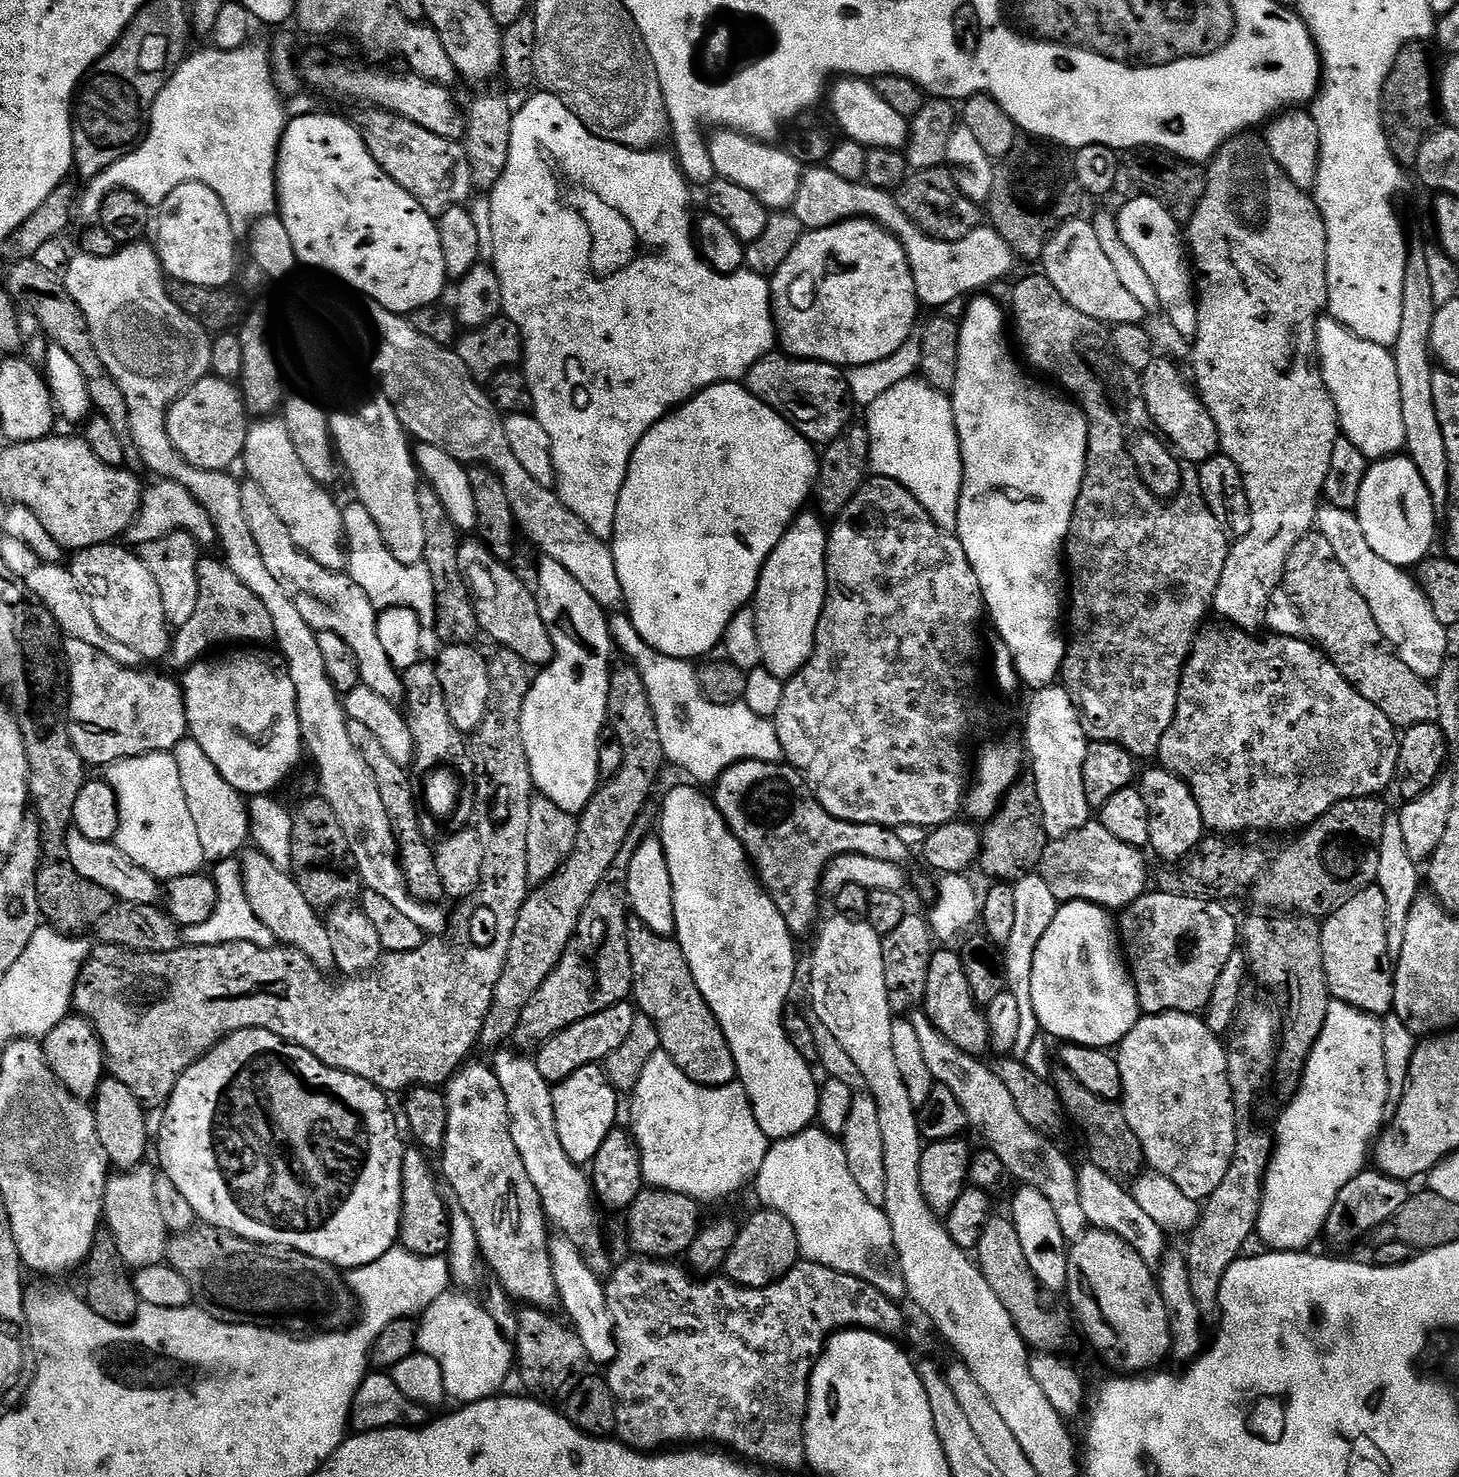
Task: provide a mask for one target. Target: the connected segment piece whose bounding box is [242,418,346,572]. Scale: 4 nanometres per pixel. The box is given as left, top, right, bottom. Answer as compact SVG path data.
M260 418L249 427L243 464L248 471L247 479L262 486L262 494L270 498L270 506L274 506L274 511L278 518L282 518L286 530L290 530L290 538L297 548L314 558L314 562L318 562L323 568L328 568L331 572L341 571L346 564L341 505L332 501L325 485L310 478L306 466L302 466L302 458L298 458L298 450L294 450L294 442L283 419Z

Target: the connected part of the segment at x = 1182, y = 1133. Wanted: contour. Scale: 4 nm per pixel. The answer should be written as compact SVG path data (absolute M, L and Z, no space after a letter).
M1161 1012L1159 1016L1144 1014L1130 1034L1124 1036L1114 1055L1118 1070L1122 1070L1124 1117L1141 1143L1147 1167L1170 1178L1170 1182L1191 1200L1207 1200L1218 1186L1222 1186L1236 1145L1236 1103L1228 1081L1225 1041L1215 1036L1199 1015L1190 1012Z

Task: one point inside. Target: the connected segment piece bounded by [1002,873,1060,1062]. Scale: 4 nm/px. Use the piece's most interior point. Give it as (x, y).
(1035, 905)

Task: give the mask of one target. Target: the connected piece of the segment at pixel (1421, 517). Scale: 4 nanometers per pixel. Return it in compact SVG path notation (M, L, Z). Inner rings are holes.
M1408 455L1390 456L1387 460L1375 461L1369 467L1367 474L1363 476L1354 511L1362 526L1362 534L1366 534L1366 542L1370 542L1374 554L1386 558L1386 562L1408 570L1419 565L1420 561L1431 553L1428 551L1432 548L1432 539L1435 536L1437 539L1438 536L1438 518L1434 514L1430 490L1426 490L1422 474L1418 474L1414 462Z

